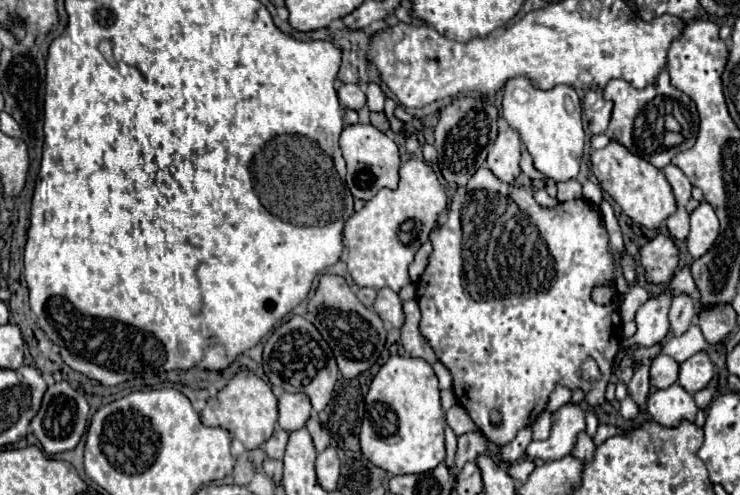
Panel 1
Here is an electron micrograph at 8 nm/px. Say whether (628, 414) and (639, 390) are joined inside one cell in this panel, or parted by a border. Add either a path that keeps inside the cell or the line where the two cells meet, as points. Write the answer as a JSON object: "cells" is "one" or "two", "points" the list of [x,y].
{"cells":"two","points":[[628,393],[631,394],[632,399],[638,404],[638,407],[642,408]]}

